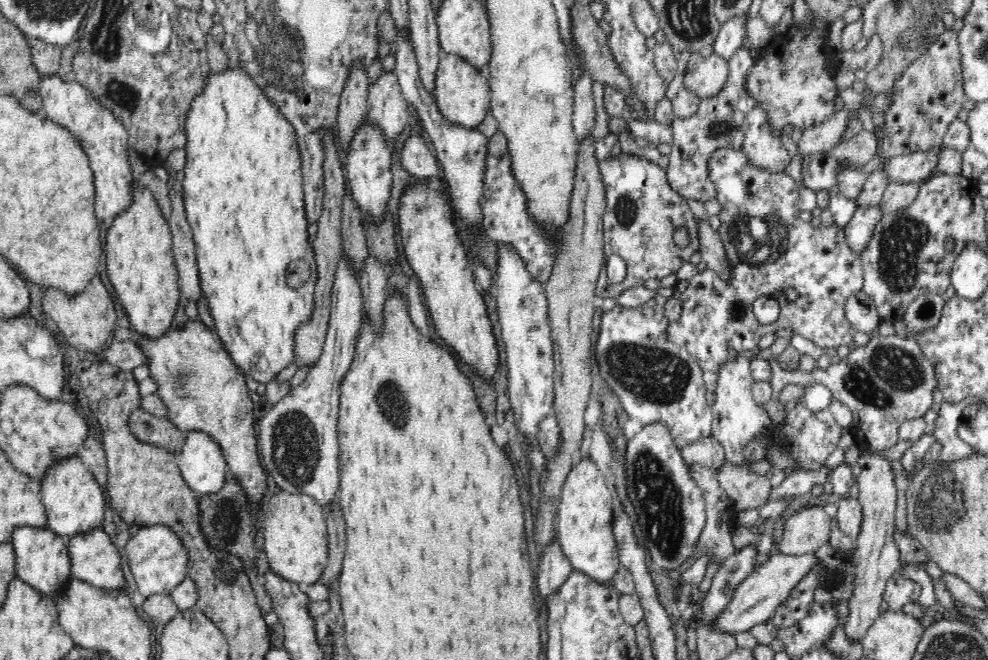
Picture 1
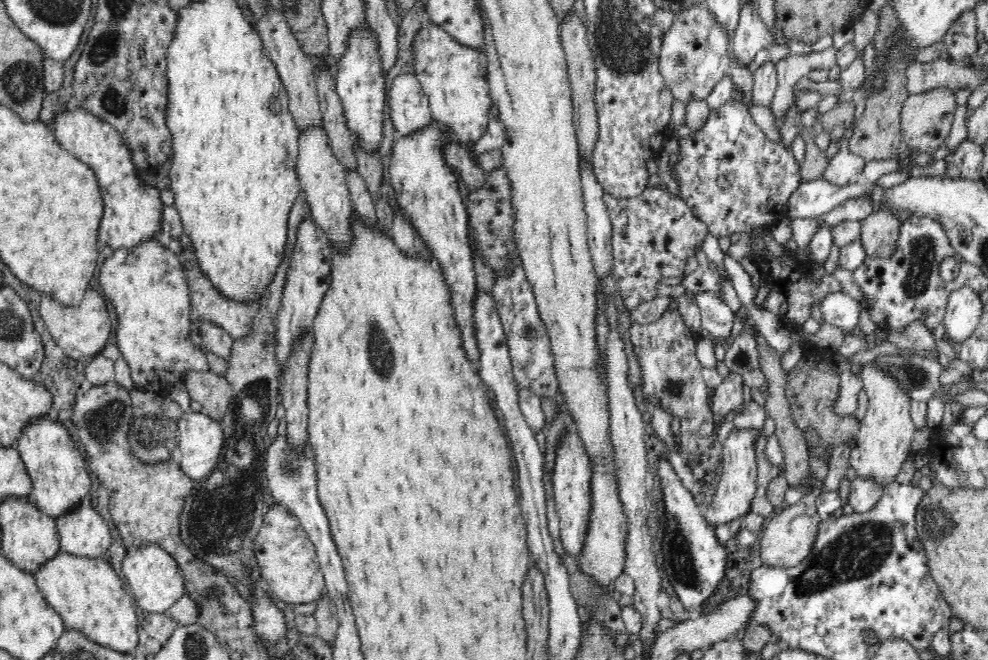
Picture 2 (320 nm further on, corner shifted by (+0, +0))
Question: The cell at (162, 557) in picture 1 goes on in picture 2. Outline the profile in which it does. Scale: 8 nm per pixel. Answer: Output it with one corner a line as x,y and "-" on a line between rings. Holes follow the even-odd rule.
142,545
129,551
122,561
122,574
126,576
130,590
139,612
166,613
166,611
185,595
182,571
173,556
158,545

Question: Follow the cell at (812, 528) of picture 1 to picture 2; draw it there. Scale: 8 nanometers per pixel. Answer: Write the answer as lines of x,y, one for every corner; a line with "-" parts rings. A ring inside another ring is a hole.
813,489
796,504
784,506
784,510
780,510
777,516
764,526
759,548
760,560
764,566
794,566
812,552
820,528
819,523
822,520
817,514
815,502
821,492

